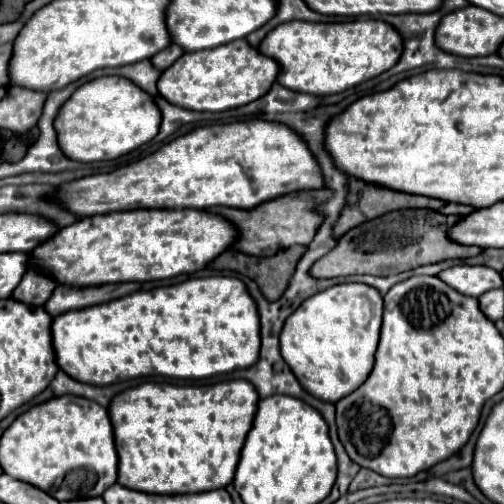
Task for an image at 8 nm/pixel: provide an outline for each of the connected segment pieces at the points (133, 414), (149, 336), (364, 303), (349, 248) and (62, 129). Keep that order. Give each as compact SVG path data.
M248 380L213 385L174 385L144 382L116 394L108 406L118 452L118 484L150 494L192 494L226 488L234 480L244 438L252 428L258 392Z
M230 276L192 278L192 280L186 280L186 282L174 284L174 286L160 286L160 288L146 290L146 292L134 292L134 294L128 294L128 296L112 300L112 302L96 304L96 306L82 308L82 310L64 312L64 314L60 314L52 320L52 346L54 346L54 352L56 352L58 366L64 372L68 372L68 376L72 376L74 380L80 380L80 382L86 382L86 384L106 386L106 384L114 384L118 380L128 380L128 378L138 378L138 376L152 376L152 374L170 376L170 378L208 378L208 376L214 376L214 374L244 370L244 368L250 368L252 364L256 364L256 358L260 356L260 314L256 312L256 302L250 296L250 292L248 292L248 288L242 280L230 278Z
M338 284L304 300L286 320L280 352L298 382L316 398L338 402L372 372L382 326L382 294L368 284Z
M422 208L388 212L376 220L368 220L346 232L340 238L338 246L312 266L310 274L316 278L334 278L350 274L390 276L418 268L422 264L434 264L446 258L470 258L484 252L478 246L462 246L448 238L448 230L458 220L460 218L454 220L454 216L446 216L438 210L422 210Z
M102 76L82 84L60 108L54 130L62 154L76 162L114 160L150 142L160 128L160 110L154 100L120 76Z

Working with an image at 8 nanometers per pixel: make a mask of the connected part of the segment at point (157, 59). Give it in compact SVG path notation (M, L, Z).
M170 44L168 48L164 48L164 50L158 52L156 56L152 56L150 62L152 62L152 66L154 66L156 70L166 70L166 68L172 66L180 56L182 56L180 48L176 48L176 44Z

